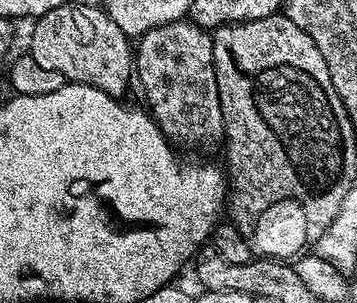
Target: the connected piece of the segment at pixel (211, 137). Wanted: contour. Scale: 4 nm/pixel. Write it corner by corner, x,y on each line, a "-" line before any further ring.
191,19
171,21
143,33
134,45
134,77
140,80
144,92
143,104
147,112
156,120
156,125
173,146
189,145
196,149
199,145
212,145
224,140
224,120
222,103
218,99
218,79
214,71
214,47
212,33
203,29

